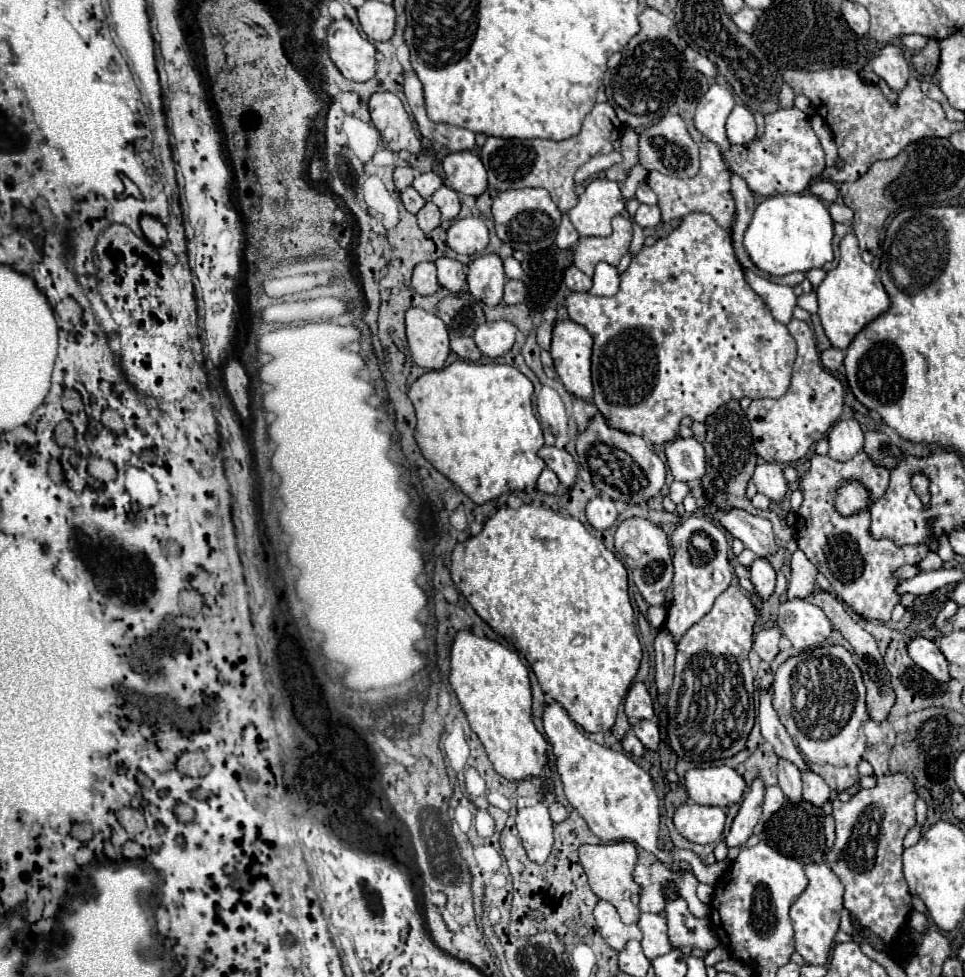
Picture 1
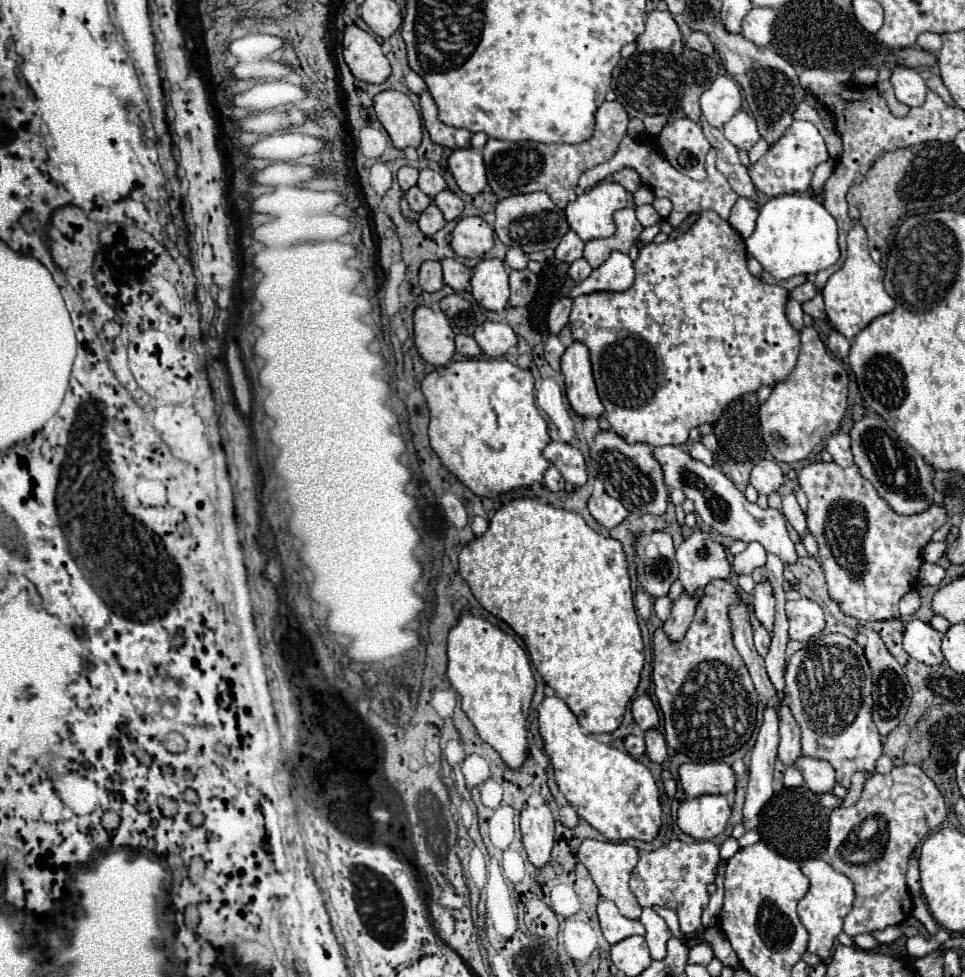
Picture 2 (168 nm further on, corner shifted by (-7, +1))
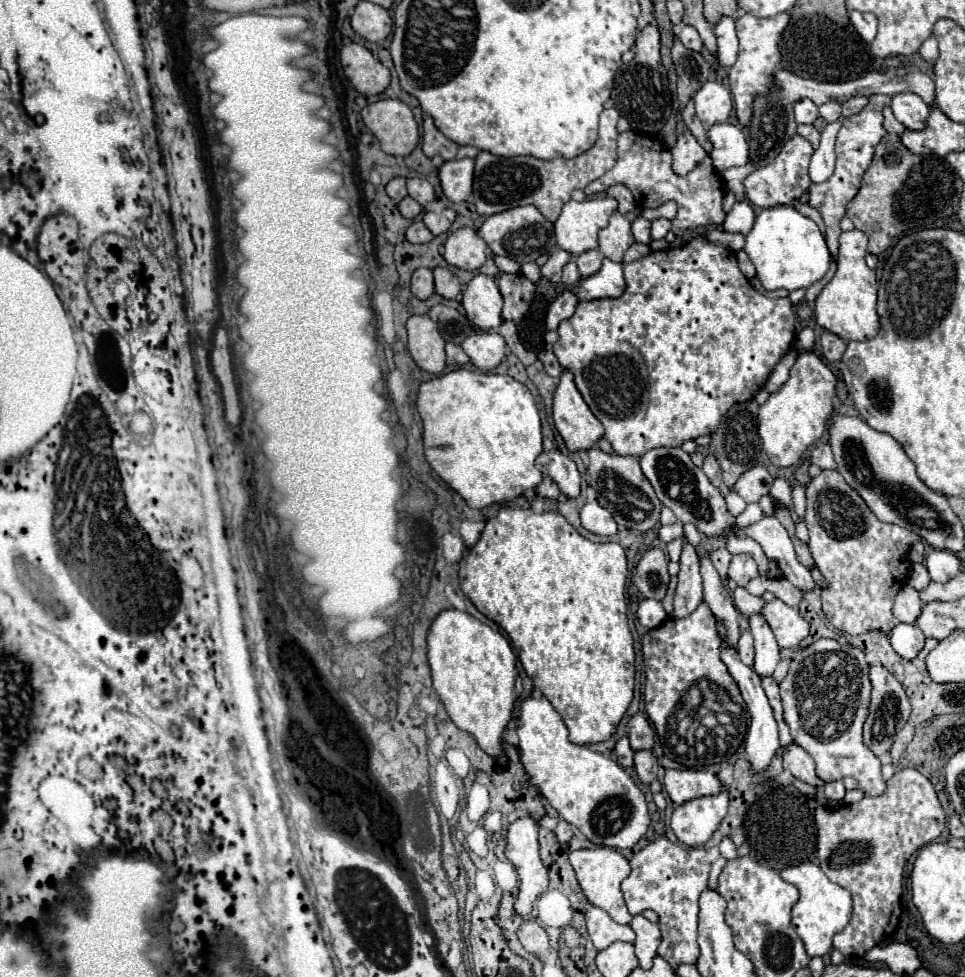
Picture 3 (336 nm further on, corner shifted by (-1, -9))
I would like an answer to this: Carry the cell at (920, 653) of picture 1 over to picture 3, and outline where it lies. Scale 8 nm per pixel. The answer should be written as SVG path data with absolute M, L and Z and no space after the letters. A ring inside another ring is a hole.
M900 623L890 631L890 643L894 647L894 651L902 657L902 659L916 659L916 655L922 651L924 647L924 633L916 627L916 625L906 625Z

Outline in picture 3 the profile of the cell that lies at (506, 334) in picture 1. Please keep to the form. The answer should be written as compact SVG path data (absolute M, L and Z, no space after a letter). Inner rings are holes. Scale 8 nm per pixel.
M482 331L468 335L462 341L462 349L478 369L492 371L506 355L506 341L498 333Z

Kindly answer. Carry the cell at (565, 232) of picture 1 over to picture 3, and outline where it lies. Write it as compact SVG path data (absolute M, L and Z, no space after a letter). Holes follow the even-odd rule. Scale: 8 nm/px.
M558 249L556 253L552 253L552 255L548 257L546 265L542 267L542 275L544 275L546 279L550 279L552 283L560 283L560 279L562 279L562 269L564 269L564 265L566 265L570 259L572 259L572 255L570 255L568 251Z

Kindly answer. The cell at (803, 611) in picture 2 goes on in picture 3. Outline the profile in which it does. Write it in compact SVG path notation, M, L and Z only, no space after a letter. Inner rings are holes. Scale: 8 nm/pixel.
M780 599L766 603L766 607L762 609L762 615L772 627L776 641L782 649L798 647L798 643L806 639L810 633L810 623L800 615L800 611L794 607L788 607Z

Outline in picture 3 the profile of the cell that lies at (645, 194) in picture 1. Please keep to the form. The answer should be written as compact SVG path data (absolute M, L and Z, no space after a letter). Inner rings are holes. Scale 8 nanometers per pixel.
M654 219L652 221L652 231L650 231L652 239L664 239L668 231L670 231L670 221L668 219Z

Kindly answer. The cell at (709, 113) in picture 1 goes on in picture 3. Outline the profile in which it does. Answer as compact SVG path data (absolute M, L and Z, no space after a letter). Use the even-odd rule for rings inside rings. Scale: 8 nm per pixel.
M708 81L702 85L700 91L694 95L696 103L696 115L704 125L716 125L716 123L726 123L728 115L732 111L732 93L728 87Z

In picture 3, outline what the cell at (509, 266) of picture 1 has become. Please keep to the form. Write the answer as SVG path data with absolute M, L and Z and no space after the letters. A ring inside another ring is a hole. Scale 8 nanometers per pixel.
M494 257L494 261L496 261L496 267L498 267L502 273L518 273L518 271L520 271L520 265L518 265L514 259Z

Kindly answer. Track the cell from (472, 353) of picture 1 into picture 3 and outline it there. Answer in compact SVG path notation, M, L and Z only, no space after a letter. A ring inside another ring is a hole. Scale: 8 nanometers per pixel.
M454 343L446 345L446 357L448 357L448 365L466 365L470 361L470 357L464 353L464 349Z

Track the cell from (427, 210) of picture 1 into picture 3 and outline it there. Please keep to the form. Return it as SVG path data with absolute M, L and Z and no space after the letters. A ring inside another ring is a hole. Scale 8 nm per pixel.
M416 219L408 229L406 229L406 239L410 243L428 243L434 239L432 231L428 231L428 227L424 225L422 219Z

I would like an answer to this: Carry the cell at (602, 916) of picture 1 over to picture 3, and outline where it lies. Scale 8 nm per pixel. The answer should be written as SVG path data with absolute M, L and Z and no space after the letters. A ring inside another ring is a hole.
M588 905L588 909L586 909L586 925L588 925L588 935L596 949L604 949L604 947L612 945L614 941L632 943L636 939L630 925L614 923L606 911L602 911L594 905Z

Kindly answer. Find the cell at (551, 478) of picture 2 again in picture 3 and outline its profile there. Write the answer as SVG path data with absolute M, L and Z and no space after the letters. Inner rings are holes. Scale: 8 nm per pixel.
M544 477L544 481L536 487L536 493L540 497L546 497L546 499L558 499L560 489L558 489L558 485L550 477Z

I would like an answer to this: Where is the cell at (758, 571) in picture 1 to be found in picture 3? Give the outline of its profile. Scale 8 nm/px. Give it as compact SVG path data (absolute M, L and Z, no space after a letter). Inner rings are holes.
M760 613L750 615L750 629L754 635L754 645L756 645L754 671L762 677L772 675L780 661L780 647L772 635L772 629L768 627L768 621Z

